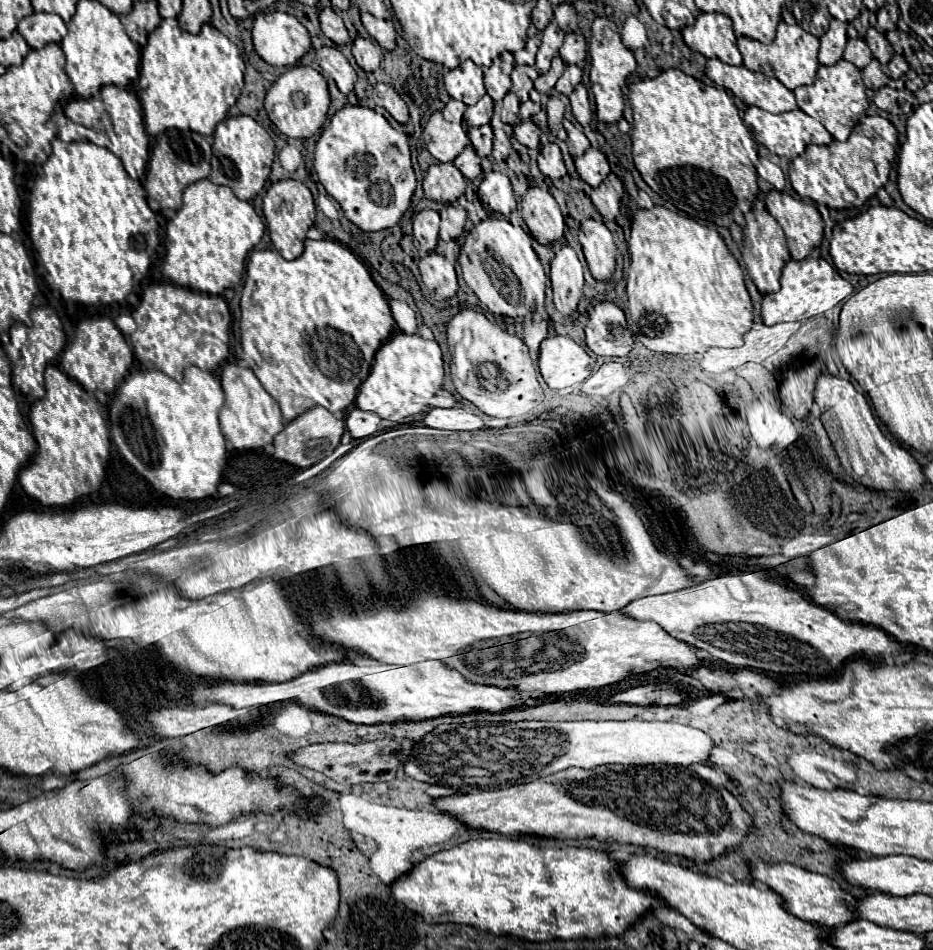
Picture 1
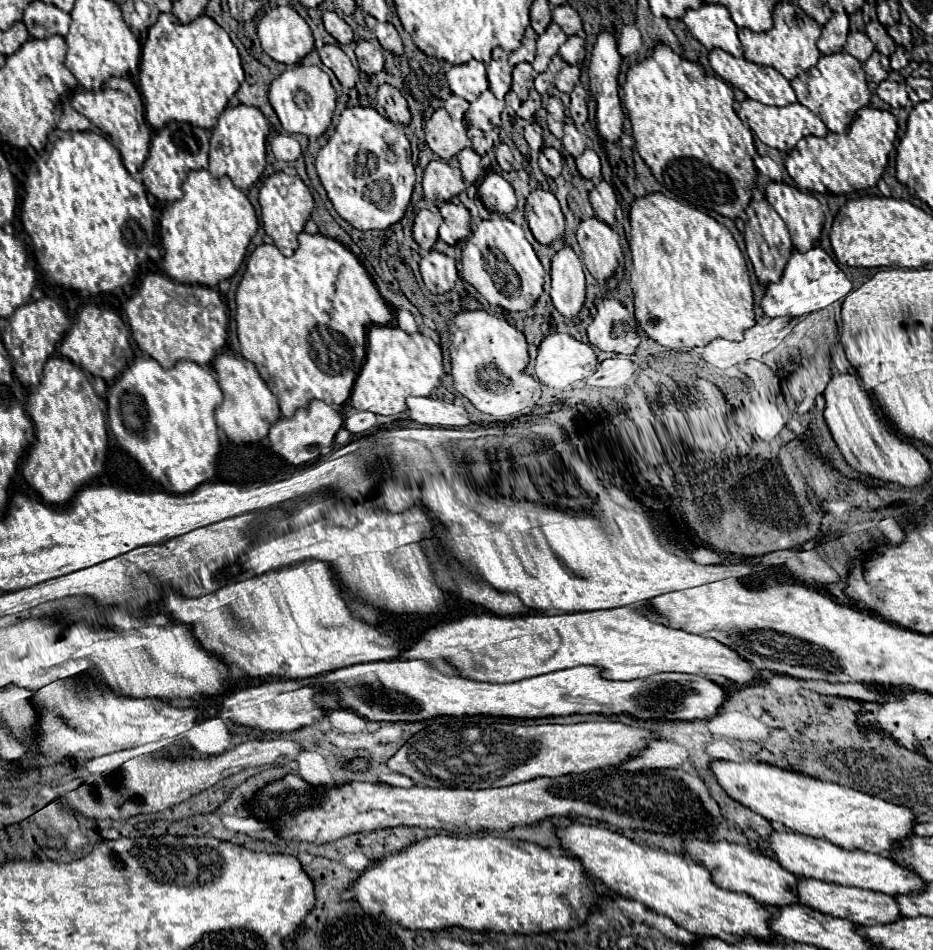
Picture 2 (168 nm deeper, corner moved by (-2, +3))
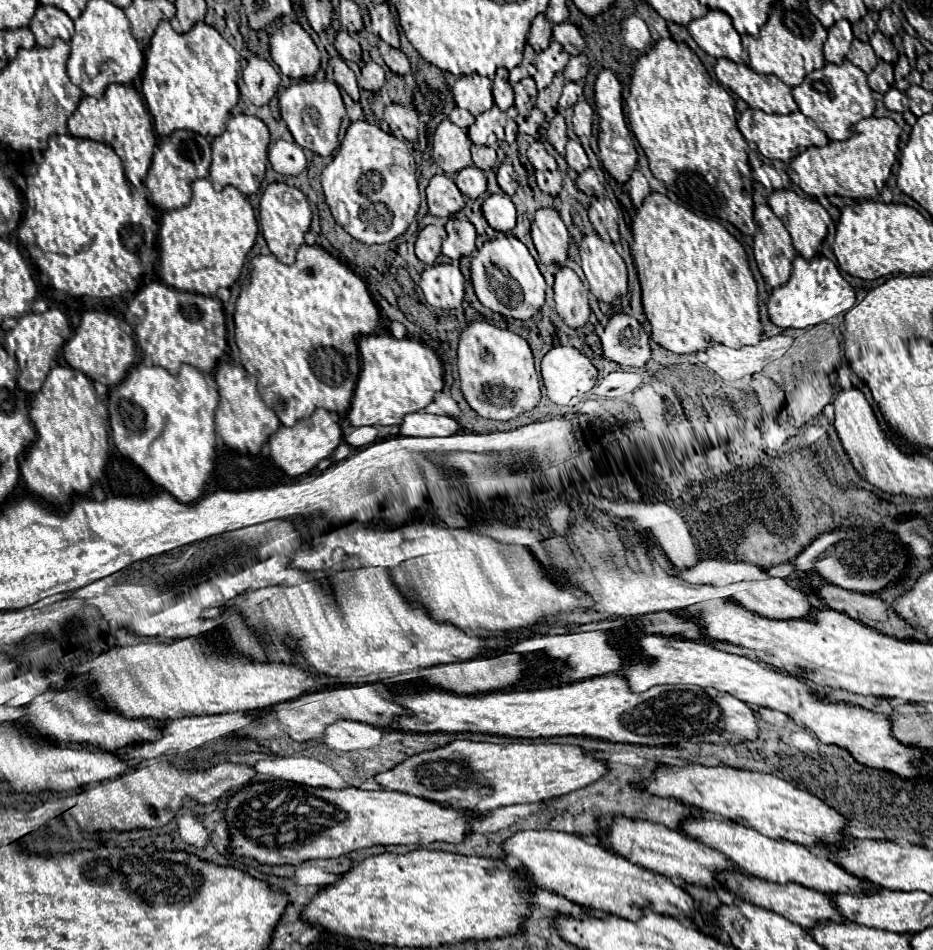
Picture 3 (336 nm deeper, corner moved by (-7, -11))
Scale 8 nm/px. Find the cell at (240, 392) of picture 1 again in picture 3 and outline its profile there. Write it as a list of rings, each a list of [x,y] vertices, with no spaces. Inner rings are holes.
[[[220,362],[214,378],[220,392],[220,404],[216,408],[216,432],[232,450],[238,450],[242,454],[260,454],[264,442],[280,428],[280,420],[258,394],[256,376],[248,374],[242,366]]]

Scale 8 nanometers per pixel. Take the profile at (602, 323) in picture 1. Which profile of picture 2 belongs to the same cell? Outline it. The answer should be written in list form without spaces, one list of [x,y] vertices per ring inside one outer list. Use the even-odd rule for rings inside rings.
[[[603,300],[597,306],[597,316],[587,334],[595,348],[617,354],[633,354],[641,342],[631,324],[629,310],[619,300]]]

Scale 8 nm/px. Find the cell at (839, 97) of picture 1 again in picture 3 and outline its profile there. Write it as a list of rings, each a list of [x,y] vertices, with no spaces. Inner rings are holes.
[[[844,60],[840,66],[826,64],[822,70],[814,70],[804,78],[800,86],[792,88],[792,92],[800,112],[812,118],[830,140],[848,140],[856,122],[874,114],[874,100],[872,90],[866,82],[866,74],[848,60]]]

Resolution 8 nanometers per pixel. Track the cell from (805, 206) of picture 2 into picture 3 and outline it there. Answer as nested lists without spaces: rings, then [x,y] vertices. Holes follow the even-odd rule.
[[[792,190],[772,192],[768,196],[768,206],[784,222],[798,254],[814,258],[828,234],[828,228],[820,218],[824,208],[816,200],[802,198]]]

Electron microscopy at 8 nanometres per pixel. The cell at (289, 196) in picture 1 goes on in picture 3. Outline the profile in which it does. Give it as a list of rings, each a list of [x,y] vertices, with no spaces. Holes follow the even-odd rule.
[[[278,182],[266,188],[260,200],[260,226],[270,252],[282,264],[296,262],[296,252],[302,246],[304,234],[310,230],[310,222],[312,222],[312,210],[310,210],[308,198],[298,188],[288,184],[278,184]]]

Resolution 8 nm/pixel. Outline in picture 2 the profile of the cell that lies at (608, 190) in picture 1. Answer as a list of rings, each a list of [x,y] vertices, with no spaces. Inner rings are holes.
[[[601,180],[591,192],[589,192],[589,202],[595,210],[595,216],[603,220],[609,226],[615,226],[615,208],[617,208],[617,196],[613,188]]]

